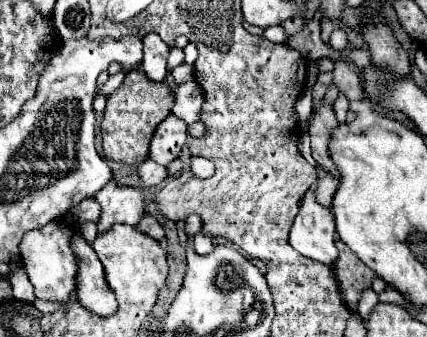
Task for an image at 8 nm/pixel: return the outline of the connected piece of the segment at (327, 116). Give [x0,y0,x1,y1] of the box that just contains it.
[309,106,339,178]

